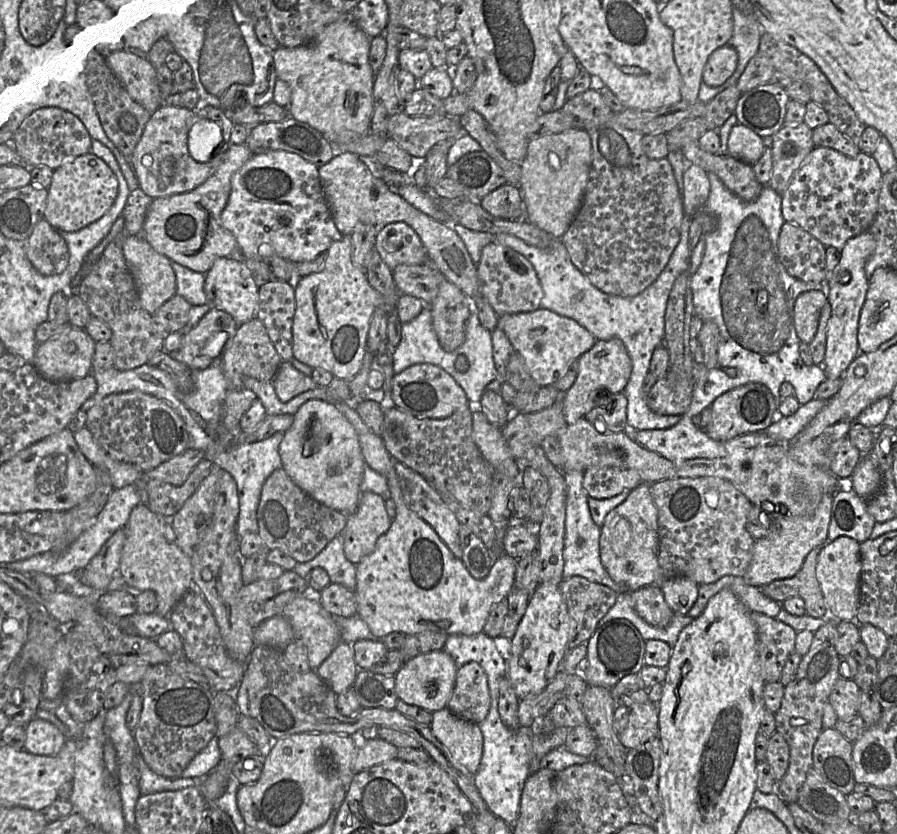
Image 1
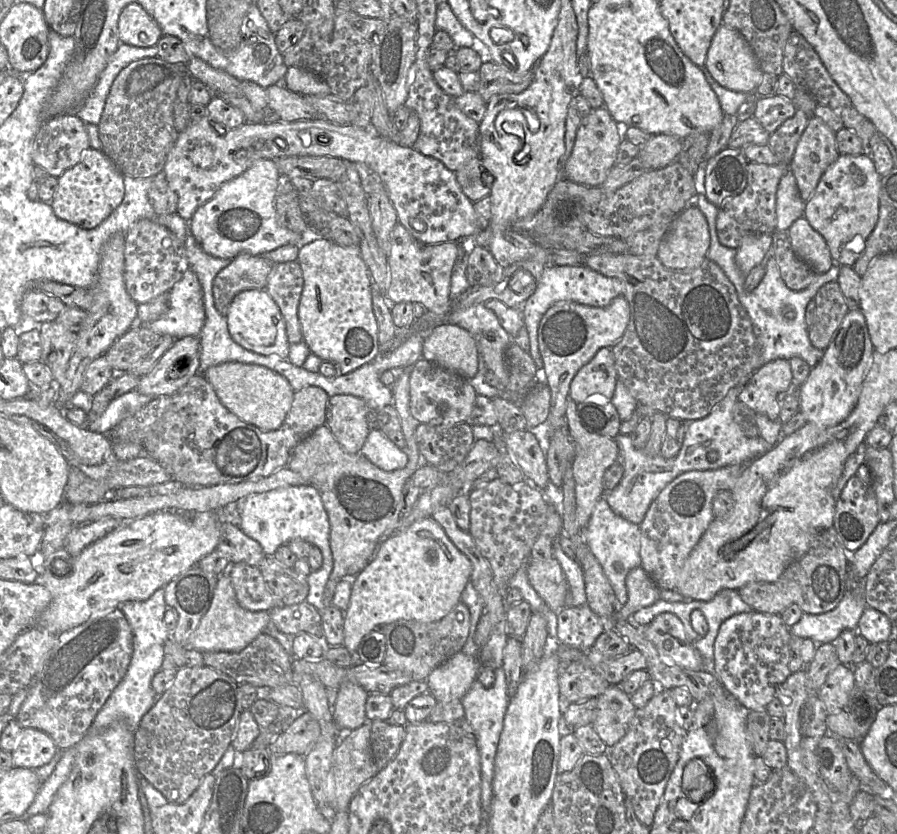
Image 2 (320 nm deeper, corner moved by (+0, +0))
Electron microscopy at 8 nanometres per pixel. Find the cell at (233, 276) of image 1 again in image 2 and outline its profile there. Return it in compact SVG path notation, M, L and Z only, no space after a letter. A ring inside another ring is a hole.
M251 289L240 292L230 304L227 326L231 338L246 350L260 355L275 355L288 359L289 342L283 316L266 289Z

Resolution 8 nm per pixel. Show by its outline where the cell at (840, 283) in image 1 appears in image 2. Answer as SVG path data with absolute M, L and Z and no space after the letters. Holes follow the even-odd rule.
M849 310L824 350L819 363L812 368L800 387L799 411L807 422L821 427L835 426L844 421L855 408L864 378L873 359L874 347L861 310Z

